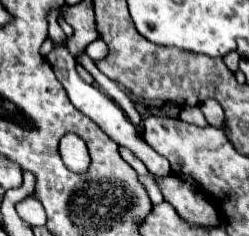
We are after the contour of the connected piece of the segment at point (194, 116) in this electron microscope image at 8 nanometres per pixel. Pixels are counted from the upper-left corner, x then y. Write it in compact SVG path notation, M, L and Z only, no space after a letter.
M185 106L181 109L179 118L187 123L194 124L198 127L206 127L208 125L207 120L205 119L200 106Z

